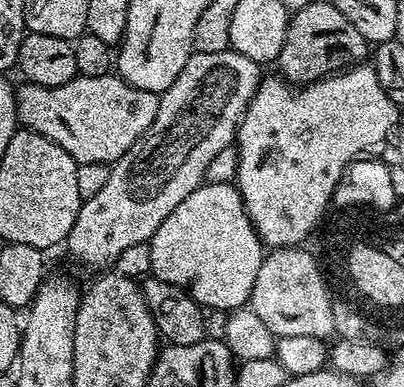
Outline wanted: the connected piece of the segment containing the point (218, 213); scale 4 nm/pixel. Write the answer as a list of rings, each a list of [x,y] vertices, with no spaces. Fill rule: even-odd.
[[[205,182],[159,228],[153,233],[148,243],[151,252],[152,277],[163,280],[167,285],[184,292],[194,298],[203,308],[225,310],[232,312],[244,307],[248,303],[251,292],[255,288],[255,276],[259,276],[261,259],[263,257],[263,243],[257,230],[251,224],[249,213],[237,191],[234,183],[211,184]]]

